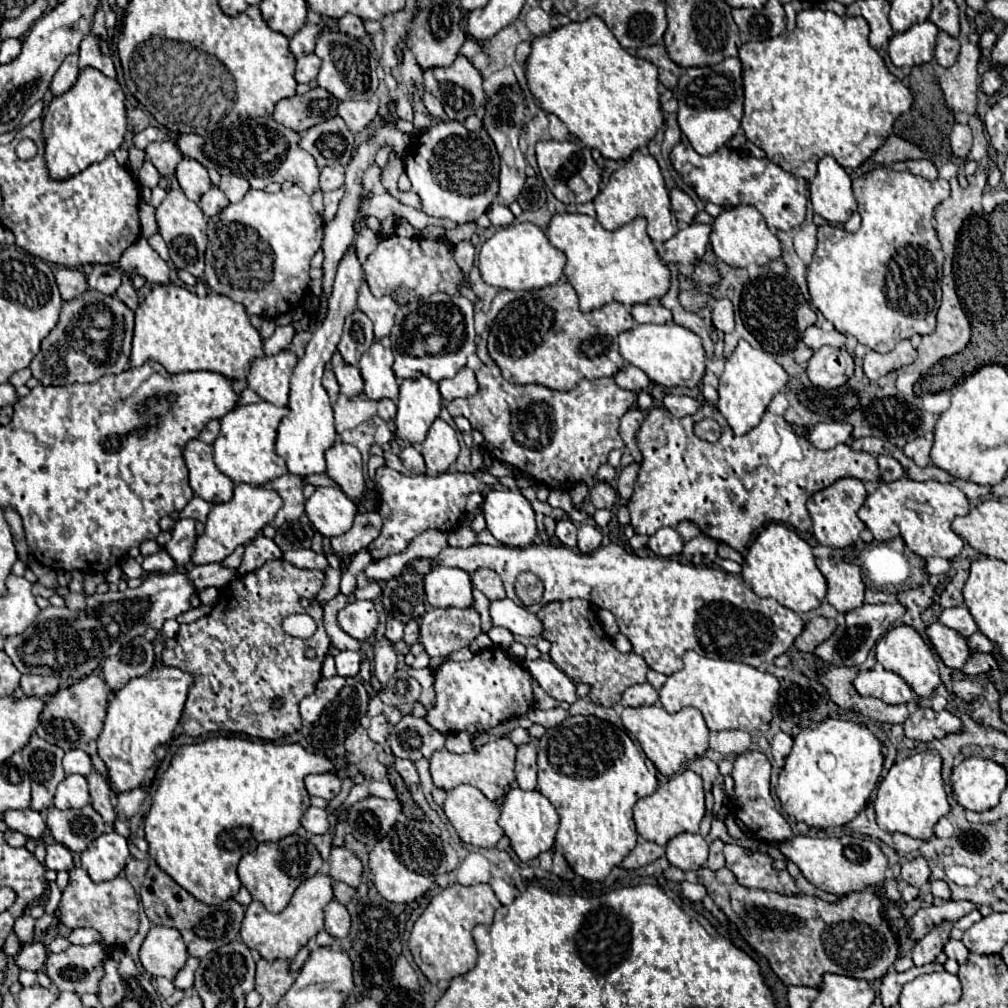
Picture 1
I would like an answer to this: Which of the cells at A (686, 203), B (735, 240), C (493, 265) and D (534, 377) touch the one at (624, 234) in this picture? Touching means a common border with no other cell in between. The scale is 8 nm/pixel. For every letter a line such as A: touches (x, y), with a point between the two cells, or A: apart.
A: apart
B: apart
C: touches (557, 249)
D: touches (593, 309)

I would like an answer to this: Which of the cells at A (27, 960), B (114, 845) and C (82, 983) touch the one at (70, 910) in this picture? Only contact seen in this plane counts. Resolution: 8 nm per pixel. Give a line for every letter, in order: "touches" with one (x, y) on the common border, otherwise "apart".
A: apart
B: touches (94, 880)
C: touches (105, 942)

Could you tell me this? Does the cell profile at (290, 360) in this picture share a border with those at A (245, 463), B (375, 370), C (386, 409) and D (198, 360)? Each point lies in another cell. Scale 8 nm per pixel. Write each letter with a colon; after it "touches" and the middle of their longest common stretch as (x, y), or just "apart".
A: touches (274, 403)
B: apart
C: apart
D: touches (252, 364)

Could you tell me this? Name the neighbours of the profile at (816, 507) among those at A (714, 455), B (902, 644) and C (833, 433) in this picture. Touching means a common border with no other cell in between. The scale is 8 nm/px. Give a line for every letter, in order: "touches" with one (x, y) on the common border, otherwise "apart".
A: touches (823, 489)
B: apart
C: apart

